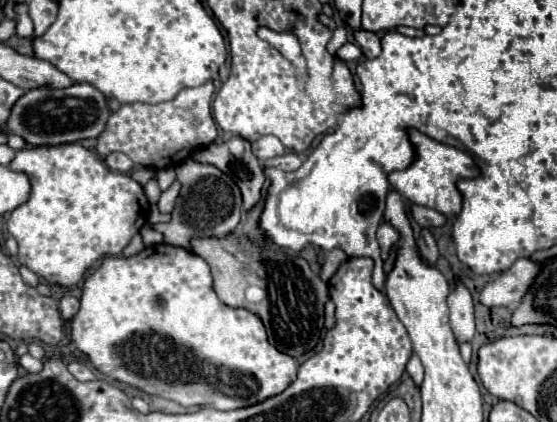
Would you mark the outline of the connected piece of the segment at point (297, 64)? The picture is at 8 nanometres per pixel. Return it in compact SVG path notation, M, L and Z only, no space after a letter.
M259 27L257 35L265 39L271 47L275 47L287 61L291 61L292 69L299 77L306 77L306 57L301 53L297 35L293 31L271 31L267 27Z

